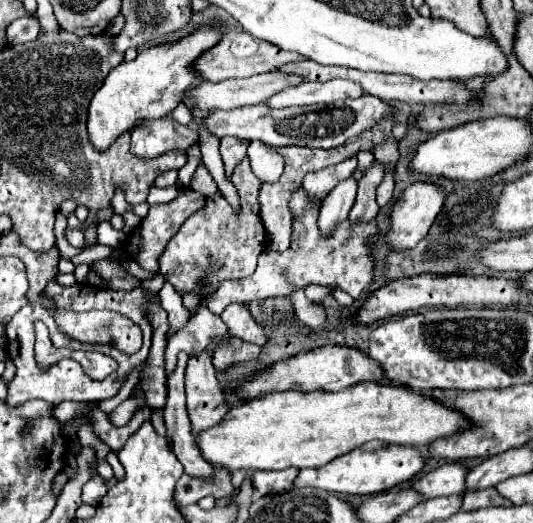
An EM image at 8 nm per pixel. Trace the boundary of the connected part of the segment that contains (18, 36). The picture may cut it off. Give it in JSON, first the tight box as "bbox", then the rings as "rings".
{"bbox":[6,15,40,45],"rings":[[[30,15],[26,19],[16,19],[8,25],[6,37],[10,45],[20,45],[36,39],[40,35],[40,25],[36,21],[36,15]]]}

